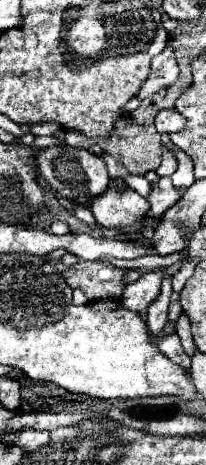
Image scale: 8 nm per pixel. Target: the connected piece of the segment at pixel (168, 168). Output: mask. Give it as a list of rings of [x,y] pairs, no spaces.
[[[163,145],[162,167],[160,167],[160,169],[156,169],[156,173],[158,173],[160,177],[170,177],[174,171],[176,171],[176,159],[174,159],[174,155],[168,151],[168,148]]]

